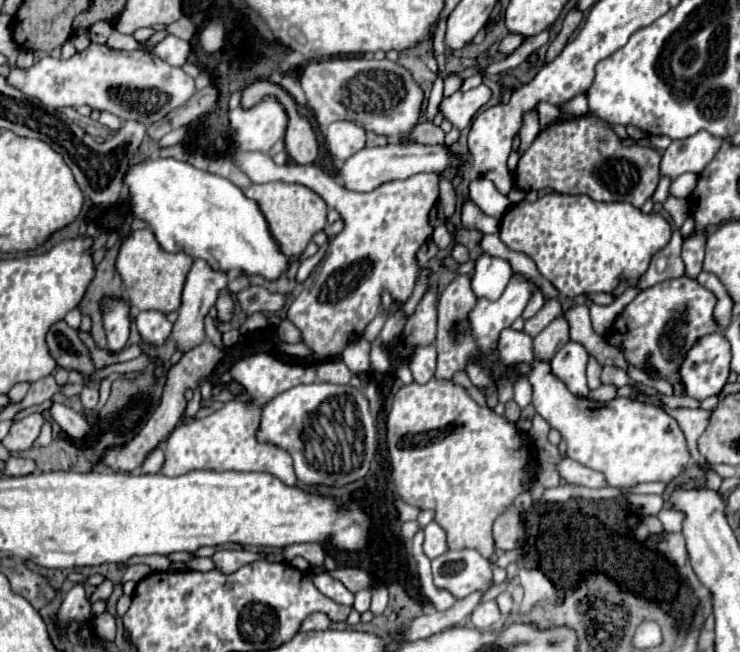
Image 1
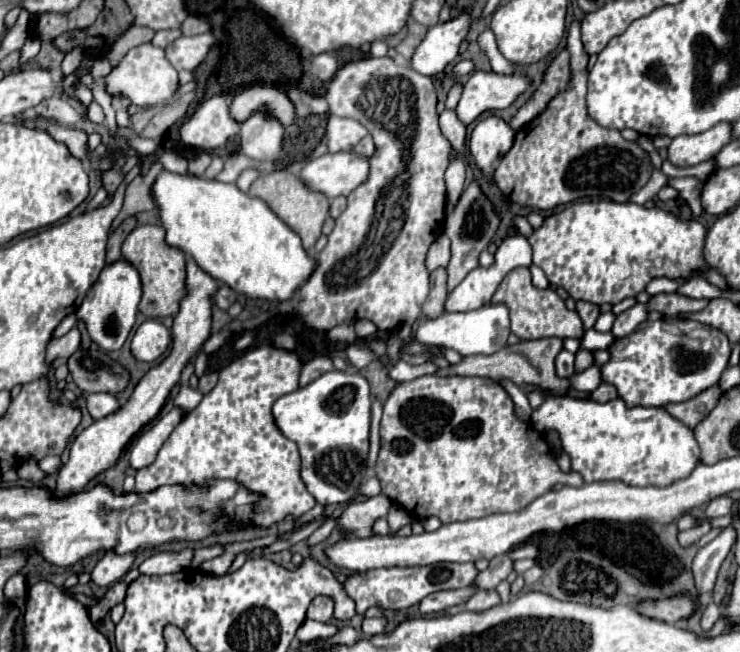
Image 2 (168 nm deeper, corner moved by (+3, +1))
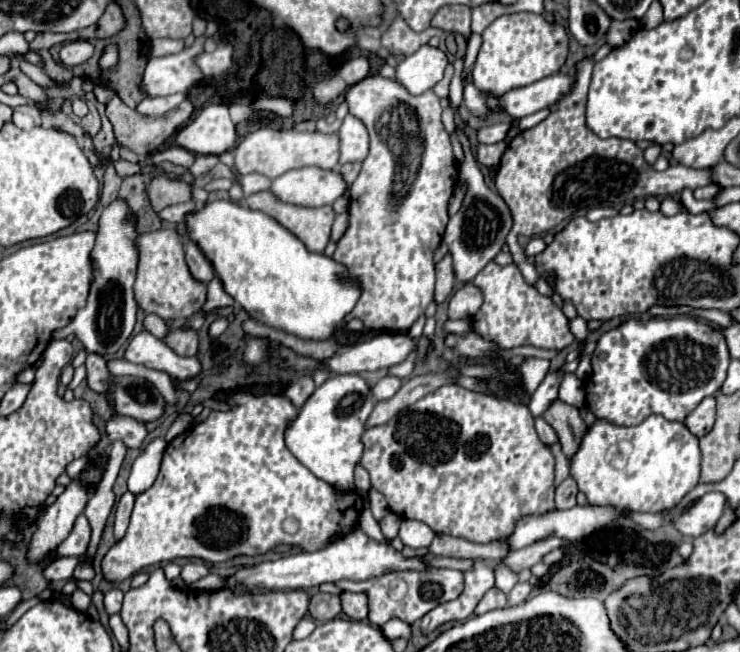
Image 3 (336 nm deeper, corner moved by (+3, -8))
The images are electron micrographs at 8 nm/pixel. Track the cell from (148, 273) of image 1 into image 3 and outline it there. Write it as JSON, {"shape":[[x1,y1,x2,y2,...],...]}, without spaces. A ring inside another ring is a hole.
{"shape":[[159,229,137,237,139,265,135,281,135,299,145,313,155,313,163,321,183,321,199,311,207,301,207,285,195,281,185,265,183,241,173,229]]}

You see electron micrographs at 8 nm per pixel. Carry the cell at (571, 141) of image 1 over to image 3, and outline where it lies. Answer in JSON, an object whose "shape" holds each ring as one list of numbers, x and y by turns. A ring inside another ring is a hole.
{"shape":[[583,57,575,65,575,81,571,85,571,91,557,101,557,111,549,113,545,121,535,125,533,129,521,131,505,149,499,171,495,177,495,187,503,201,507,203,511,215,513,215,513,229,517,235,535,237,541,235,553,227,557,227,561,221,569,219,573,213,609,205,615,209,621,209,625,203,633,203,635,199,655,196,665,197,677,195,683,189,695,189,713,183,713,169,689,169,685,165,671,165,669,169,655,171,645,159,643,151,627,139,599,139,587,125,585,125,585,101,587,101,587,89,591,81,593,61,589,57]]}

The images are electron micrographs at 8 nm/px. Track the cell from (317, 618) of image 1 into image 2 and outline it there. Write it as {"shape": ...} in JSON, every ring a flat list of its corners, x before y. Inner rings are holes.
{"shape":[[315,596,313,602,309,604,307,618,319,620,319,622,329,622,333,616,333,598,331,596]]}

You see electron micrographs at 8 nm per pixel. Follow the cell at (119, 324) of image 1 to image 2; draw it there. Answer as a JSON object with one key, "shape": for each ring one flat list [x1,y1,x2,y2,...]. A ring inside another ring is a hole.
{"shape":[[119,258,113,264,105,264,97,282,89,288,89,292,83,298,83,304,77,308,75,316,85,322,91,342,95,342,99,348,121,348,135,324,137,318,137,306,141,300,141,282,137,268]]}

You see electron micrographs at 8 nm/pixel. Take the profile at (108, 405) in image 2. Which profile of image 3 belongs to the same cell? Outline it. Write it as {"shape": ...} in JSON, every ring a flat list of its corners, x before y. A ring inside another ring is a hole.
{"shape":[[109,417,107,425,105,425,105,435,109,437,111,443,115,441,123,441,127,447,139,447,141,441,147,435,147,429,143,423,133,421,131,417]]}

